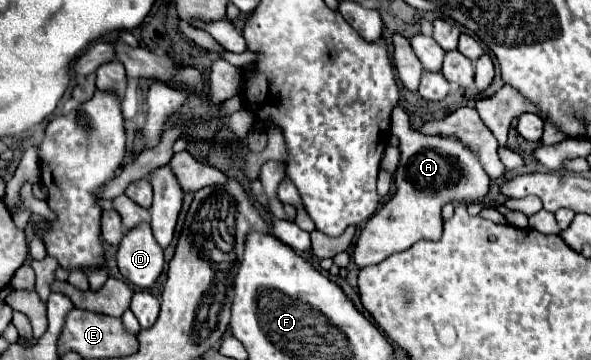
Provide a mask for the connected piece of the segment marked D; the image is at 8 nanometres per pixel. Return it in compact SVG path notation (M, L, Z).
M139 223L125 233L117 251L121 275L135 287L151 287L163 271L163 249L155 241L149 223Z

